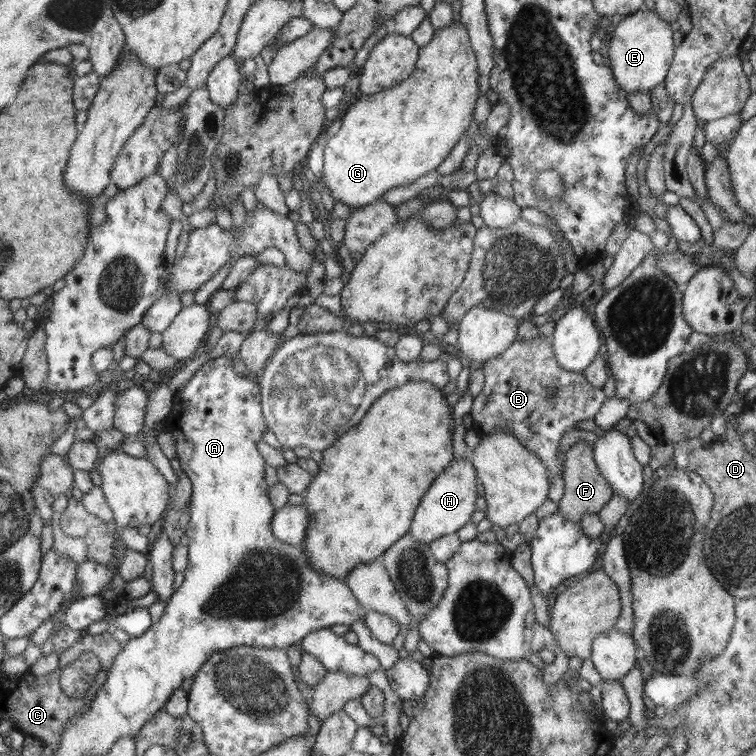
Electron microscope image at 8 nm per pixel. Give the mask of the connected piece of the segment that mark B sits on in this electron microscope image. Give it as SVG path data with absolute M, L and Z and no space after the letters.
M546 337L528 339L528 342L522 342L517 338L498 358L488 360L481 369L486 380L482 392L473 398L470 414L472 429L482 438L492 430L502 428L504 432L514 435L530 452L533 452L546 465L549 475L553 476L558 472L563 474L565 454L556 457L560 439L567 431L576 428L578 422L596 417L607 398L603 390L590 386L583 374L560 368L554 358L549 338Z

